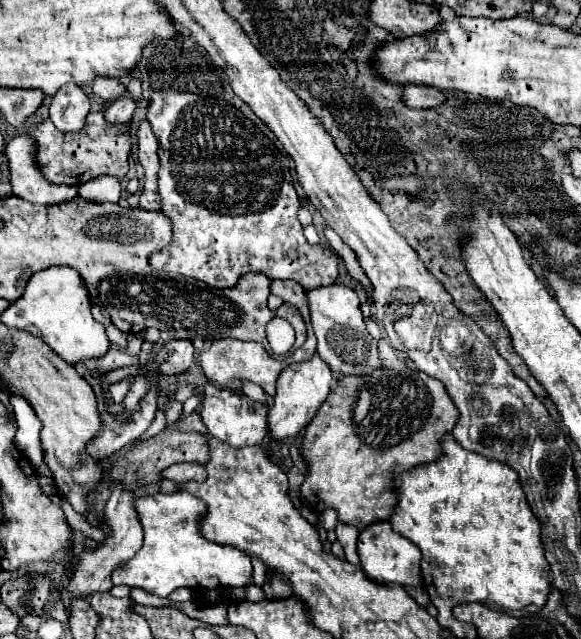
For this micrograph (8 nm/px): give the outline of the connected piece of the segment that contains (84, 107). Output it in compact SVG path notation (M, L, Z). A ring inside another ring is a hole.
M79 86L61 88L49 106L51 120L61 132L81 132L85 128L85 118L89 114L89 98Z

